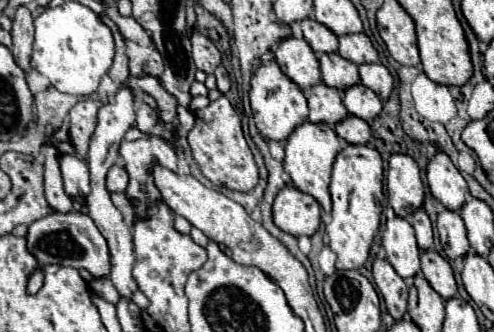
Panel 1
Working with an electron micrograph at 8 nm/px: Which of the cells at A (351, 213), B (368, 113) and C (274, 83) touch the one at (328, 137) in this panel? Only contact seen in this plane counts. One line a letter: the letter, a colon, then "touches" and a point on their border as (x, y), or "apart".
A: touches (330, 177)
B: apart
C: touches (295, 128)

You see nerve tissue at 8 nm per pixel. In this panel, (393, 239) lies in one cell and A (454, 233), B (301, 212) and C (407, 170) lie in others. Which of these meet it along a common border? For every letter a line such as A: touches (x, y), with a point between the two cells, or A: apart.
A: apart
B: apart
C: touches (398, 215)

